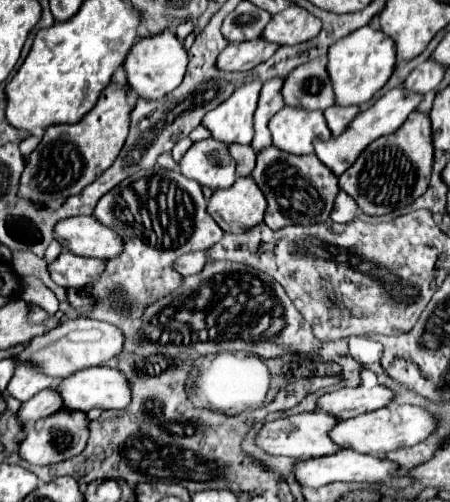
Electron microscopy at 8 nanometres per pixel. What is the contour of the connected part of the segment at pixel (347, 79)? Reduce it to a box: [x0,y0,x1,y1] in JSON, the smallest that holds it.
[328,27,396,105]

